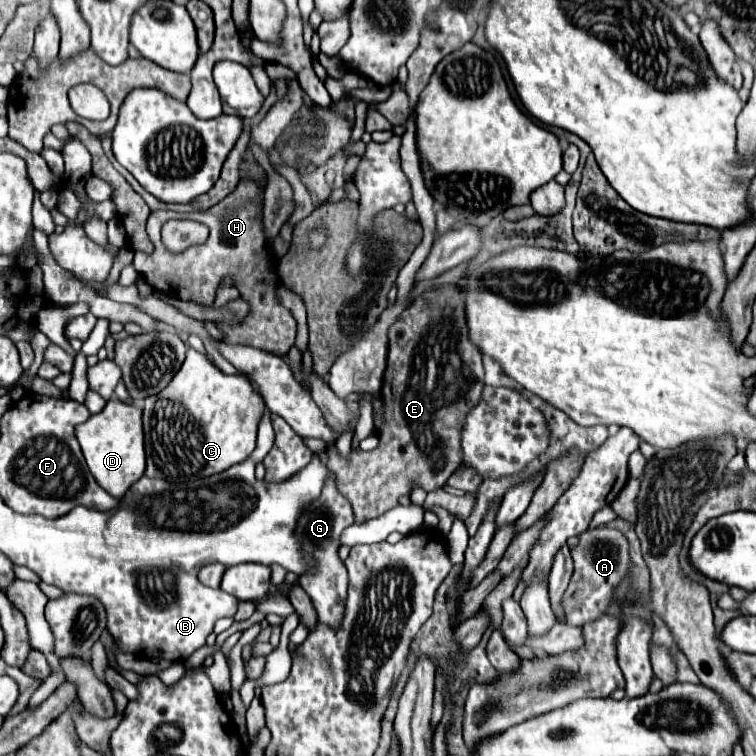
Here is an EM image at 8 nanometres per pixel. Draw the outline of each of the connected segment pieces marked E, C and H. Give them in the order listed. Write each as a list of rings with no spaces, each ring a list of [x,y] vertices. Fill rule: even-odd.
[[[448,286],[448,292],[450,296],[442,294],[442,290],[438,290],[440,294],[434,296],[434,290],[432,292],[426,292],[422,294],[420,298],[416,298],[410,308],[406,312],[402,312],[402,316],[390,326],[390,356],[388,356],[388,368],[384,372],[384,384],[382,384],[382,390],[380,390],[380,398],[382,398],[382,424],[380,428],[376,428],[376,434],[380,438],[380,444],[378,448],[374,448],[372,452],[356,452],[356,454],[350,454],[346,460],[328,460],[328,468],[336,474],[336,482],[338,482],[338,488],[340,492],[350,500],[352,508],[354,508],[354,516],[356,516],[356,522],[364,522],[364,520],[370,520],[370,518],[376,518],[380,514],[384,514],[386,510],[394,508],[398,504],[398,498],[400,496],[408,496],[412,486],[418,484],[422,486],[426,492],[432,492],[432,490],[440,490],[444,488],[446,480],[450,478],[450,474],[462,464],[462,446],[460,446],[460,430],[462,430],[462,422],[464,422],[464,414],[468,414],[470,408],[474,408],[480,400],[480,394],[482,394],[482,388],[484,388],[484,368],[482,368],[482,354],[478,352],[478,348],[470,342],[468,338],[468,328],[466,328],[466,318],[464,318],[464,298],[458,296],[456,288]]]
[[[188,348],[182,370],[156,396],[144,404],[144,436],[146,436],[146,476],[168,482],[184,482],[192,476],[208,478],[220,474],[234,464],[244,462],[256,448],[256,428],[264,412],[262,396],[244,376],[222,374],[204,354]]]
[[[240,182],[238,188],[226,196],[222,202],[212,206],[204,212],[168,212],[168,210],[156,210],[148,218],[148,236],[154,244],[154,252],[145,254],[141,251],[134,252],[133,265],[140,276],[146,278],[146,282],[172,298],[180,300],[192,300],[198,304],[212,304],[214,292],[220,284],[220,280],[226,274],[232,274],[236,278],[236,286],[242,294],[242,298],[250,304],[250,316],[244,320],[244,326],[230,328],[224,326],[226,342],[228,344],[248,344],[262,350],[268,350],[272,354],[286,354],[296,338],[296,322],[292,314],[278,304],[276,298],[276,286],[278,276],[274,274],[274,268],[270,268],[270,254],[266,252],[266,242],[262,234],[262,222],[258,222],[258,190],[250,182]],[[172,218],[190,218],[196,222],[202,222],[208,226],[210,236],[204,244],[196,244],[186,248],[180,254],[168,252],[160,242],[160,228],[164,222]]]

